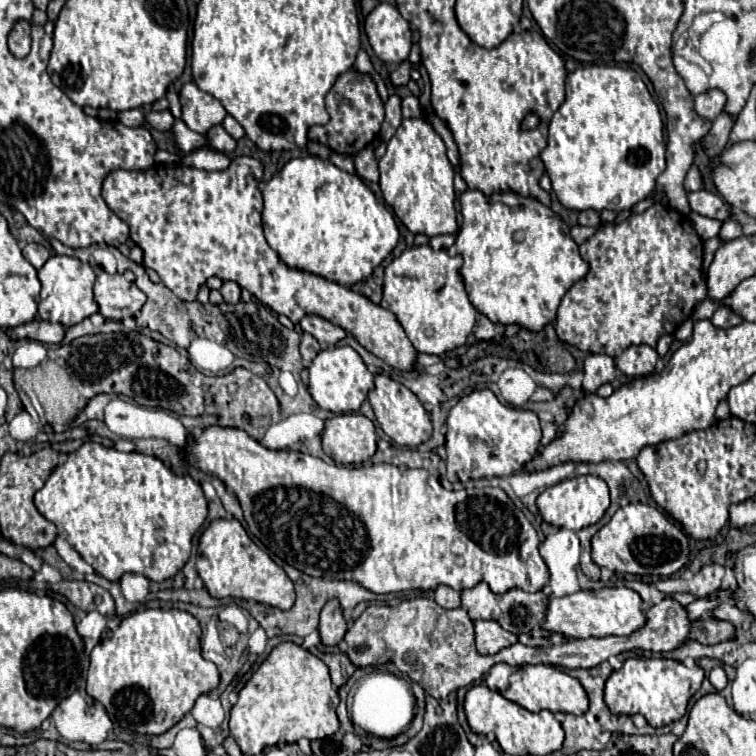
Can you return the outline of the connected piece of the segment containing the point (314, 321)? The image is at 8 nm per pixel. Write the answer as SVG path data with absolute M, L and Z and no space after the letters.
M304 316L300 322L302 330L312 334L322 346L334 346L336 342L344 340L348 336L348 332L328 320L322 320L320 316Z

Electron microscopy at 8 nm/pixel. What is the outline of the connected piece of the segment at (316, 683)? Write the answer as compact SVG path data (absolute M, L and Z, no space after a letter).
M282 642L270 652L270 656L252 674L248 684L240 690L238 702L232 706L230 712L230 732L244 754L260 754L266 746L274 746L278 742L294 744L300 738L308 738L308 740L328 738L340 726L336 716L338 702L340 702L338 690L332 688L326 664L320 658L316 658L312 652L304 650L302 646L294 642Z

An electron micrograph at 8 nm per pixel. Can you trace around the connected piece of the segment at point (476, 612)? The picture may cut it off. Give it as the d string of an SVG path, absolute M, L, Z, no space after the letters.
M480 582L478 586L470 590L462 590L462 608L468 612L472 620L496 620L500 622L502 628L514 634L524 634L530 632L532 628L542 626L542 620L546 618L546 608L548 608L550 598L542 592L528 594L524 590L508 590L506 594L494 594L486 582Z

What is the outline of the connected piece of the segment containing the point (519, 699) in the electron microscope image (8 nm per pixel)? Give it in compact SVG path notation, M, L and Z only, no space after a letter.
M494 664L490 672L484 678L486 686L494 692L500 692L504 698L516 702L518 706L530 710L530 712L540 712L540 710L550 710L550 712L570 712L570 714L584 714L588 708L588 696L582 684L574 680L570 674L558 670L556 666L510 666L510 664Z

